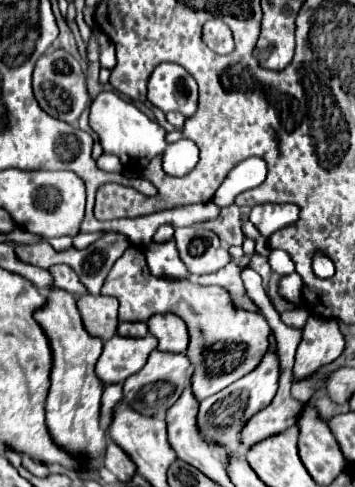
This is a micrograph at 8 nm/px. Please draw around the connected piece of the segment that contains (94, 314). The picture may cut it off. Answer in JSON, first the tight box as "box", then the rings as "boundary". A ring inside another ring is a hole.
{"box":[78,293,118,341],"boundary":[[[84,293],[78,297],[78,309],[90,335],[102,341],[110,339],[118,329],[118,301],[108,295]]]}

